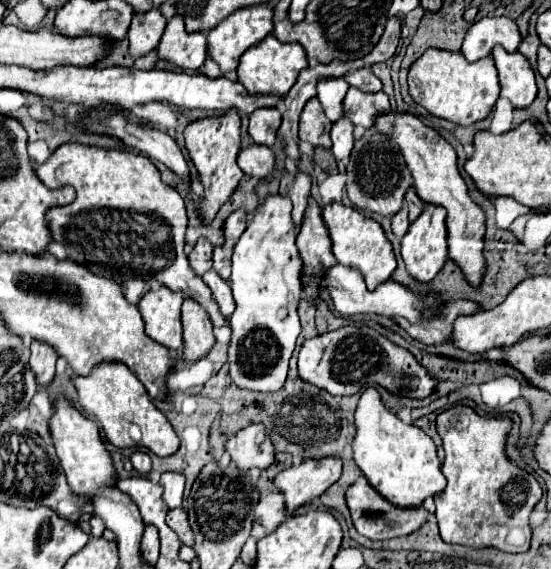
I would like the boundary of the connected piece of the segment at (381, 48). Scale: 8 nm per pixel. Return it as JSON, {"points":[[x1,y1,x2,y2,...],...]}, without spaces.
{"points":[[394,16,388,20,388,26,380,38,380,42,374,46,374,50,370,52,370,64,374,62,382,62,394,56,396,46,400,42,400,20]]}

